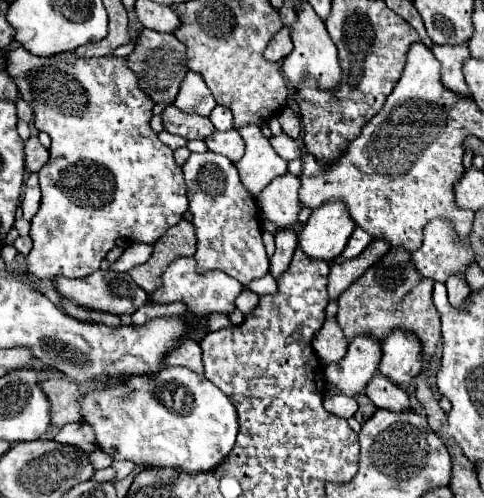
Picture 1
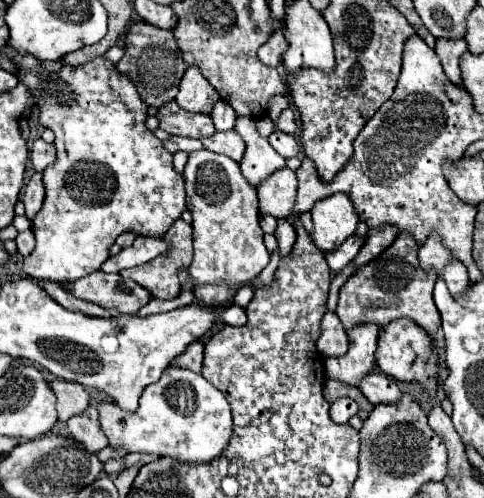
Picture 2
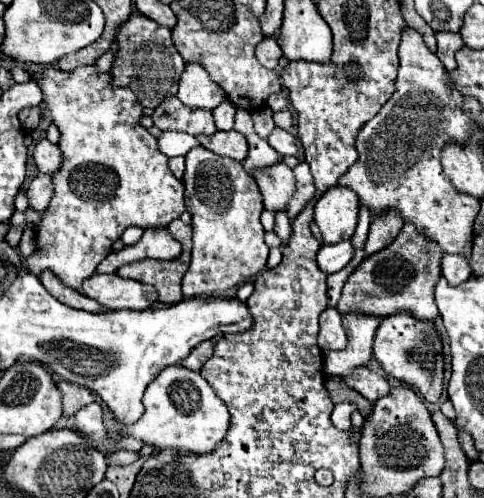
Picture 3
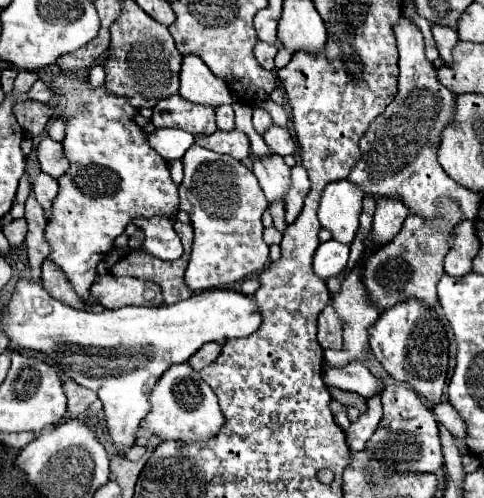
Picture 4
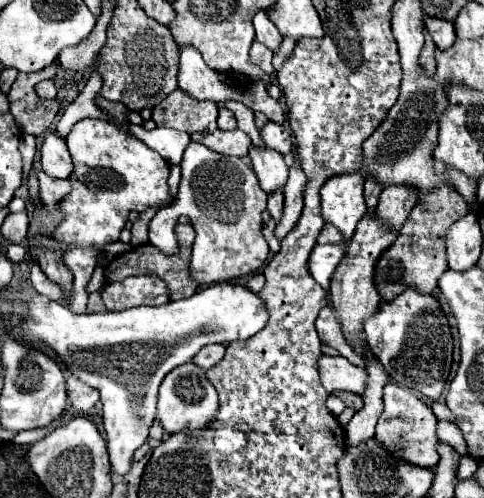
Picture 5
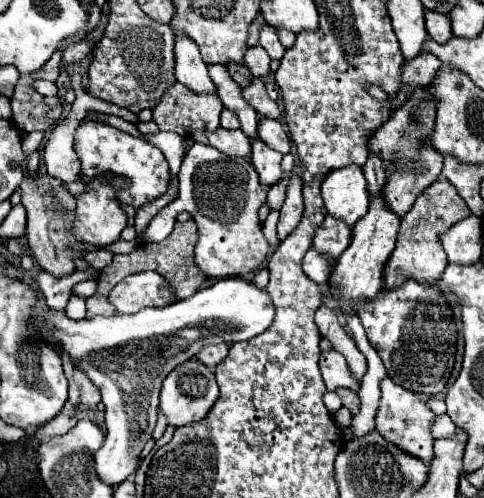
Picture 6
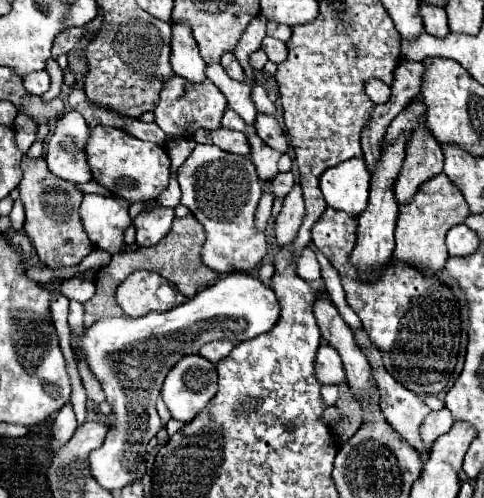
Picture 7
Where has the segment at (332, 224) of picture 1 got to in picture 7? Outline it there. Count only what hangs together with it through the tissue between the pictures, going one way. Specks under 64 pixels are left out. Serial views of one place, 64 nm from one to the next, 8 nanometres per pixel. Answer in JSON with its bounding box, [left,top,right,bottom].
[320,158,370,218]

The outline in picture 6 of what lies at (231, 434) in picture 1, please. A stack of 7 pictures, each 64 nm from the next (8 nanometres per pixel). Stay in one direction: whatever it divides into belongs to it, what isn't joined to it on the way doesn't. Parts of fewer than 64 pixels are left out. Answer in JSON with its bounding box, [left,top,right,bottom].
[160,358,218,428]

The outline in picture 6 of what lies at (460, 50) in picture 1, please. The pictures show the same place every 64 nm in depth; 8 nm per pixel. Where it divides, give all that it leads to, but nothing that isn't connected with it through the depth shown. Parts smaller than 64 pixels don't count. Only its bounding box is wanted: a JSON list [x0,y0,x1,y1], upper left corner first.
[426,10,454,44]

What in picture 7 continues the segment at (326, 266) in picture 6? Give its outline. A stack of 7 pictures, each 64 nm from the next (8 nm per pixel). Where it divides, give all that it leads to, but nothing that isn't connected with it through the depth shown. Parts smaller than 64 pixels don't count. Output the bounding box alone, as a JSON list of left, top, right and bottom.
[296,248,322,282]

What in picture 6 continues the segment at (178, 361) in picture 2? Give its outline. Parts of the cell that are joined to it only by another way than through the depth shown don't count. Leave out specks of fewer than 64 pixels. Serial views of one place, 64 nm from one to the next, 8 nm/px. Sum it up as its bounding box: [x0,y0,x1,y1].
[196,344,230,368]

